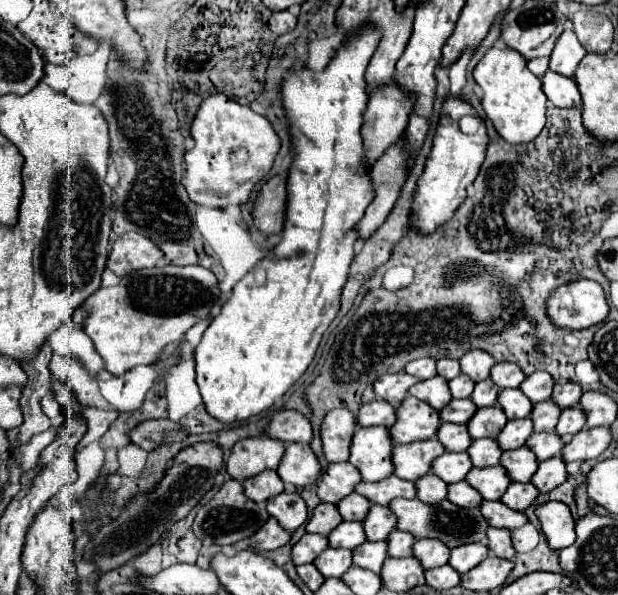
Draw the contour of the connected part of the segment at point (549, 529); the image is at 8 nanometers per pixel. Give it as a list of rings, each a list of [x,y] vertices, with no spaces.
[[[549,501],[537,507],[537,517],[541,521],[547,543],[553,549],[563,549],[575,543],[575,519],[571,517],[571,511],[565,503]]]

